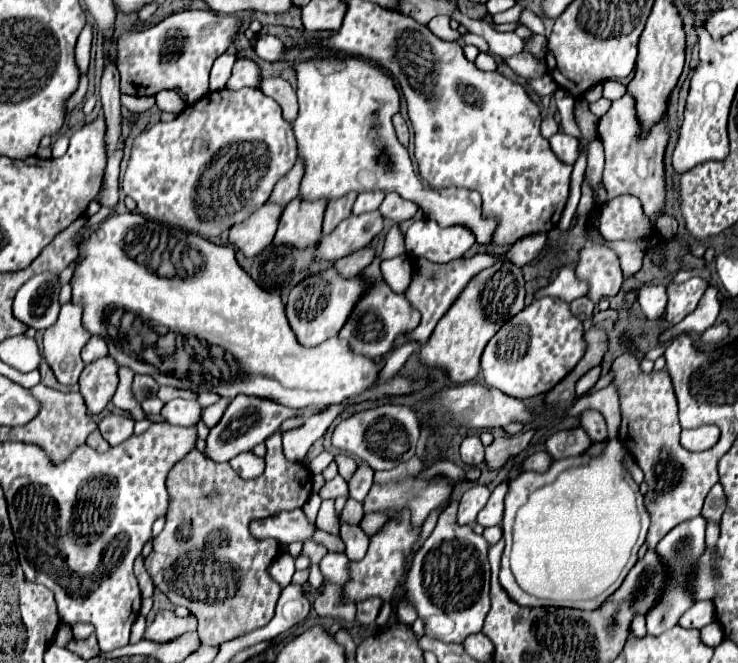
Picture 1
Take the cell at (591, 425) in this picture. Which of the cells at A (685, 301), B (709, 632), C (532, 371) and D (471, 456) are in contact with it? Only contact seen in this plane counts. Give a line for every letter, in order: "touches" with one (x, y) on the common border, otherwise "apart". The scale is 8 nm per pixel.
A: apart
B: apart
C: apart
D: apart

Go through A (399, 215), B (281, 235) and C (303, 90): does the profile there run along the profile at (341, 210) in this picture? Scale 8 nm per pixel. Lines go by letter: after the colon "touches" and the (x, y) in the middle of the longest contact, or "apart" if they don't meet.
A: apart
B: touches (322, 219)
C: touches (342, 196)

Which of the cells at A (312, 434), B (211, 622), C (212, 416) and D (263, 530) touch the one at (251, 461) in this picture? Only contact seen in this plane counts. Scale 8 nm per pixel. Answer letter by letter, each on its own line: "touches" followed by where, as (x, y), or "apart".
A: apart
B: touches (241, 476)
C: apart
D: apart

